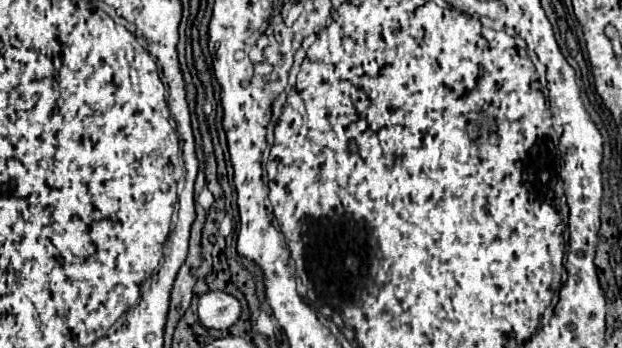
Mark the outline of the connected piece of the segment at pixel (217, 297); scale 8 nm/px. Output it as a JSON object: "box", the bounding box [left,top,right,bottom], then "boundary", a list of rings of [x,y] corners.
{"box":[198,292,242,328],"boundary":[[[208,292],[200,296],[198,316],[206,328],[230,328],[242,314],[240,300],[228,292]]]}

